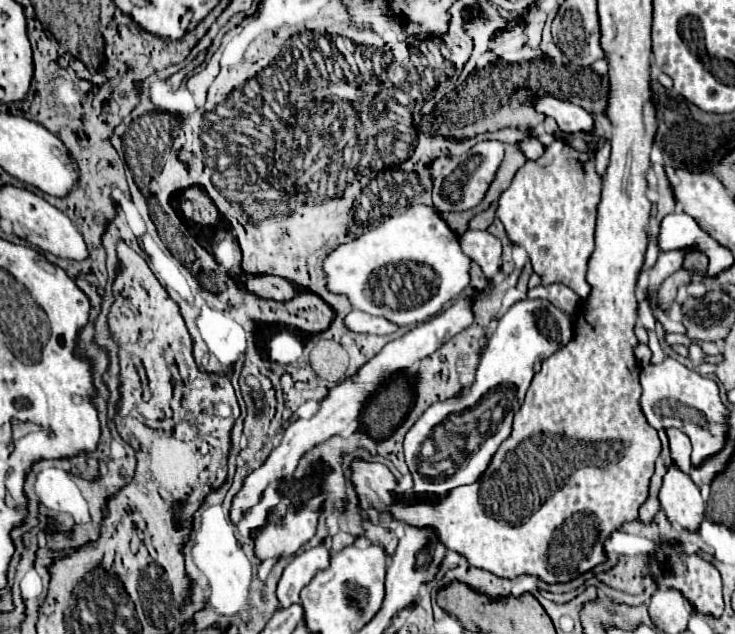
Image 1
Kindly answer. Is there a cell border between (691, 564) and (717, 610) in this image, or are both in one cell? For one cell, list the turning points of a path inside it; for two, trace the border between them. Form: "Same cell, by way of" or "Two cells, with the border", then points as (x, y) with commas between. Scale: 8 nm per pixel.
Same cell, by way of (702, 569), (708, 602)

